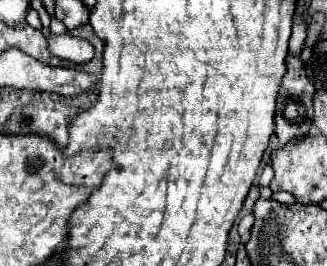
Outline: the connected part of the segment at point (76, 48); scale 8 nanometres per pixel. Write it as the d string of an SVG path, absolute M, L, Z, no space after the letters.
M69 35L49 37L49 51L73 63L85 63L91 61L93 57L93 45L89 41L79 37L69 37Z

